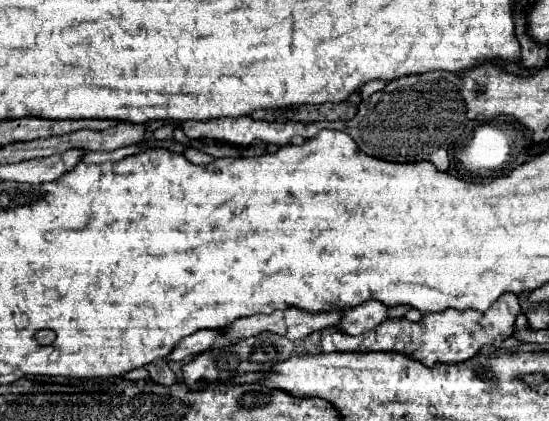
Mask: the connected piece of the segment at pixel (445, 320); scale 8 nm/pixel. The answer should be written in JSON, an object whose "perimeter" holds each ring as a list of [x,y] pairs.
{"perimeter":[[[503,294],[485,312],[479,310],[445,310],[429,312],[419,322],[405,318],[383,320],[373,332],[363,336],[343,336],[337,328],[327,328],[327,352],[401,352],[425,366],[457,364],[479,354],[483,346],[501,348],[503,340],[515,332],[515,318],[521,312],[515,294]]]}

